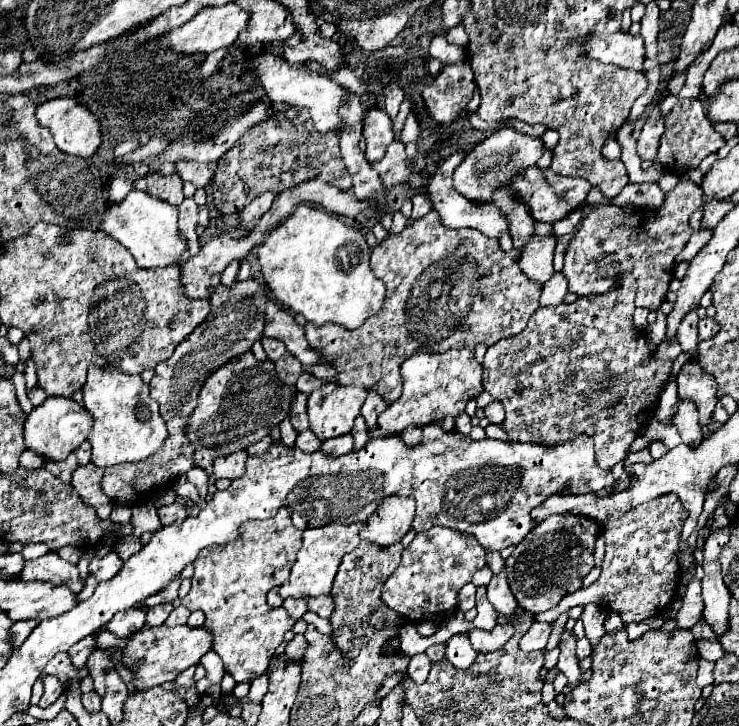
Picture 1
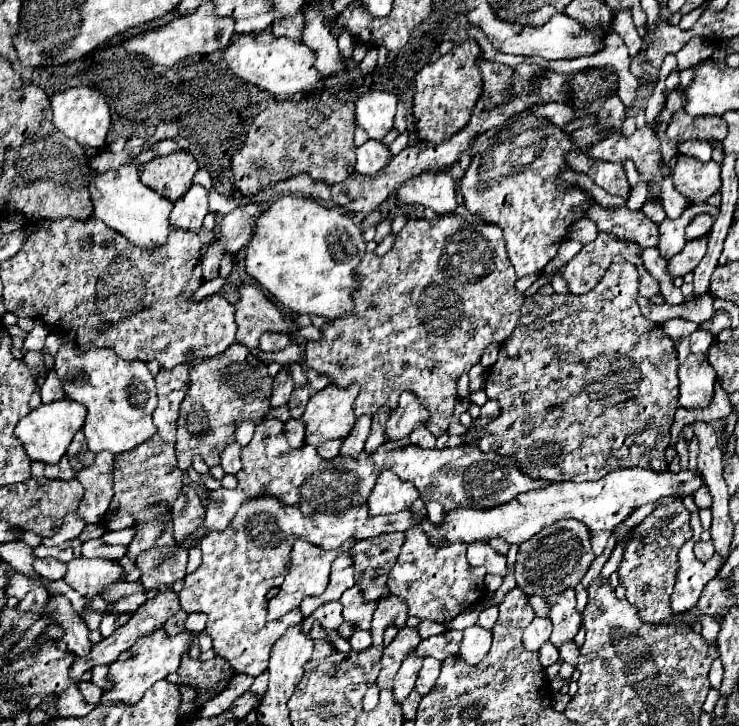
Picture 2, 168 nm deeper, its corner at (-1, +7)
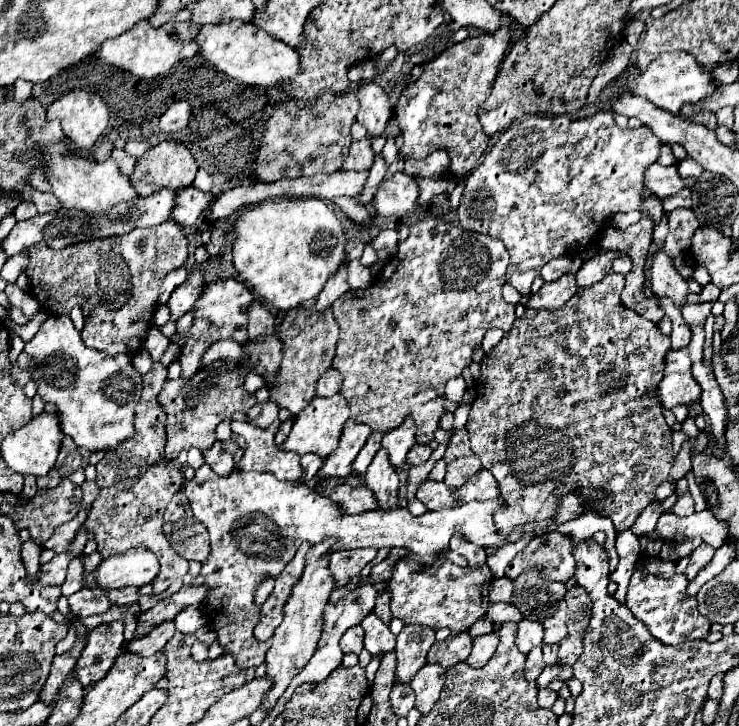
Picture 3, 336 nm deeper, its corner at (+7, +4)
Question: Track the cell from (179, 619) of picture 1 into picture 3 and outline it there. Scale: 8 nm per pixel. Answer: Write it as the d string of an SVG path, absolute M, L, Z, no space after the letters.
M163 623L163 625L157 625L151 633L147 633L143 639L137 639L137 641L131 641L127 645L127 651L131 653L139 653L139 655L153 655L157 651L161 651L165 647L165 643L175 635L175 625L173 623Z

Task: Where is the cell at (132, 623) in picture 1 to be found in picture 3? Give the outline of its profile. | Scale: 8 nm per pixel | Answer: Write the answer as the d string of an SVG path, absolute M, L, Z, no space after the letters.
M101 623L89 633L87 645L75 667L77 679L85 689L107 675L115 657L121 653L123 643L123 623Z

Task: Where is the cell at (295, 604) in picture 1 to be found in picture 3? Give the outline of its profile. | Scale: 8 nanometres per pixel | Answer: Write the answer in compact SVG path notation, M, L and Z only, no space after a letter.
M353 549L353 551L333 551L329 559L329 571L333 575L335 587L343 587L353 581L361 569L377 557L377 549Z

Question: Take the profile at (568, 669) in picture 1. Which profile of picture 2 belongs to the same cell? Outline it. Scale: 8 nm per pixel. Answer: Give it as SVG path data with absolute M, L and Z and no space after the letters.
M575 590L551 594L545 598L545 602L551 606L549 612L549 620L553 622L553 634L549 638L551 644L559 646L567 640L573 640L581 626L581 612L577 612Z

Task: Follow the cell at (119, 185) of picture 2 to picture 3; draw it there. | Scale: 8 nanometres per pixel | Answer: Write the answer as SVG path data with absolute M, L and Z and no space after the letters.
M51 155L49 163L45 163L51 171L51 193L61 201L65 209L79 209L83 213L109 213L115 205L123 201L135 201L139 195L135 193L129 177L125 177L113 159L97 163L93 159L69 157L69 155Z

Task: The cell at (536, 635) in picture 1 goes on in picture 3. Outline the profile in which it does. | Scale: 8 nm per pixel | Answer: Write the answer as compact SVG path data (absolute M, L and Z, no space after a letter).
M523 619L519 621L519 631L515 637L515 645L521 653L529 653L533 647L543 643L543 627L537 621Z

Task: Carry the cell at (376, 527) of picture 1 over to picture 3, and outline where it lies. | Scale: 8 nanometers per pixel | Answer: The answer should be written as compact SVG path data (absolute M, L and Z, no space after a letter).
M385 449L377 451L363 481L367 483L367 489L375 493L379 511L391 511L399 507L399 477L395 467L389 463Z

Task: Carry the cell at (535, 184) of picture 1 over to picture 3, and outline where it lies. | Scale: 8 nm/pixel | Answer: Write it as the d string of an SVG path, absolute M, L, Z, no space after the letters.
M655 245L655 247L657 247L655 253L649 255L649 259L651 259L651 289L657 295L671 297L673 303L677 307L681 307L689 293L687 281L675 271L673 259L667 257L667 253L663 253L663 247L659 247L659 245Z

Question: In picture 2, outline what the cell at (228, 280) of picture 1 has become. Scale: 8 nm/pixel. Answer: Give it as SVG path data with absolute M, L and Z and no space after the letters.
M247 204L243 208L235 208L233 212L223 216L221 232L209 244L209 248L207 248L207 252L205 252L203 260L201 260L201 268L203 268L201 278L205 282L217 278L221 256L225 252L235 254L249 242L257 216L259 216L259 206L257 204Z

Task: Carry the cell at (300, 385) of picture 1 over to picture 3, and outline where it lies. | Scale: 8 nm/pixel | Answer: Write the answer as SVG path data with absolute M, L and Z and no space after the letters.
M327 369L327 373L319 379L319 385L317 385L317 395L323 395L323 397L329 397L329 395L335 395L339 389L341 389L341 373L337 369Z

